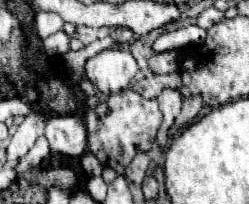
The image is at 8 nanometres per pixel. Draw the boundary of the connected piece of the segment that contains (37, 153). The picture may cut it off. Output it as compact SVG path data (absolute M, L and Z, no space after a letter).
M40 135L40 137L38 137L38 141L36 141L36 145L34 145L34 149L32 149L32 153L30 153L30 155L26 155L26 157L20 161L20 165L18 165L18 173L28 171L28 169L30 169L30 167L34 167L34 165L40 165L40 161L42 161L48 153L50 153L48 141L44 139L44 135Z

